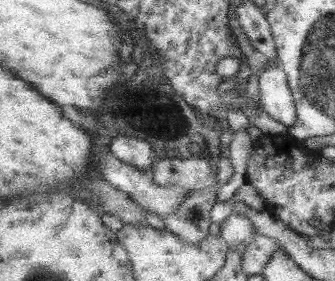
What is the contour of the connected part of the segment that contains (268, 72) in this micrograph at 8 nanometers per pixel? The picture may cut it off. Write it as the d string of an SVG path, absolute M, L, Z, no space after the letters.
M267 62L266 70L260 75L260 108L274 119L280 120L290 129L298 124L298 105L288 74L279 62Z

